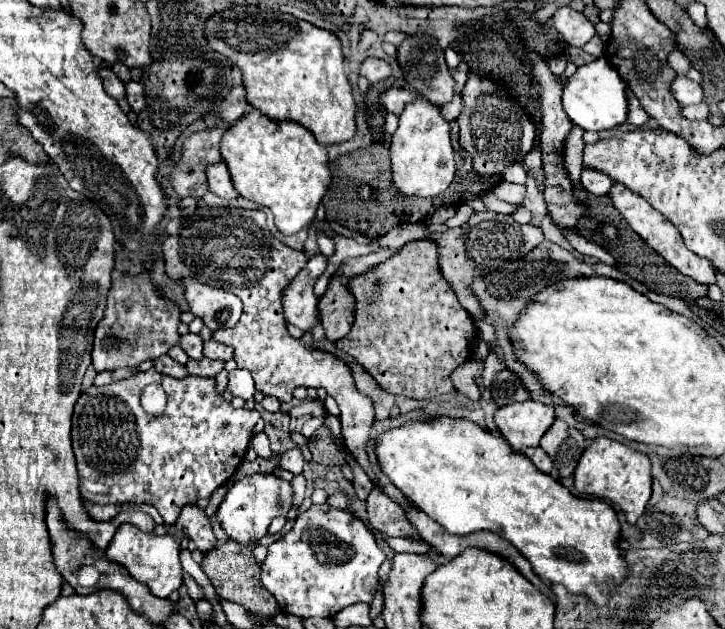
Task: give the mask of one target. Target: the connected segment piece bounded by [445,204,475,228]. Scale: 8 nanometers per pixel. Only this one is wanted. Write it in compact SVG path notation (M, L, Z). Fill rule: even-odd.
M461 204L461 208L457 210L457 214L455 214L453 218L449 218L449 220L445 222L445 226L447 226L447 228L455 228L455 226L459 226L459 224L465 224L465 222L473 216L473 212L475 212L473 208L469 208L467 204Z

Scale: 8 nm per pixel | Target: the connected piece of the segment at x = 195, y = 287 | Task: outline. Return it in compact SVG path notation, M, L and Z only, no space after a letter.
M193 278L183 280L189 310L211 330L233 328L241 316L241 300L225 290L203 286Z

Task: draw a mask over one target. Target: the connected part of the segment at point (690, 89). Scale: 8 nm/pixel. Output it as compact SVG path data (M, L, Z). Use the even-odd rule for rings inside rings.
M677 76L677 78L671 82L671 92L673 92L675 100L677 100L681 106L703 102L703 90L701 90L701 86L699 86L697 82L685 78L685 76Z

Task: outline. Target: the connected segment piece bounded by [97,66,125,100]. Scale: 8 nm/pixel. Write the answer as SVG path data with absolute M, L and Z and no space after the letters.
M101 66L97 74L99 74L99 78L103 80L105 92L107 92L109 96L115 96L117 100L125 98L125 86L123 86L123 82L121 82L121 80L119 80L107 66Z

